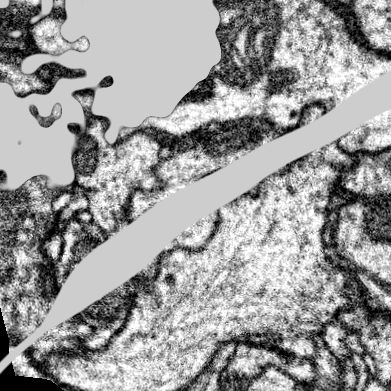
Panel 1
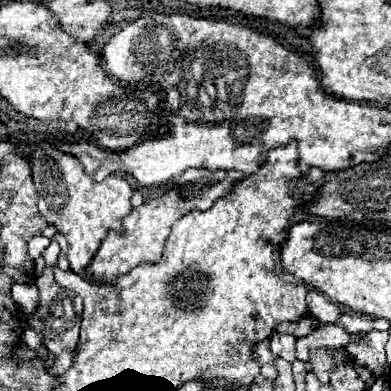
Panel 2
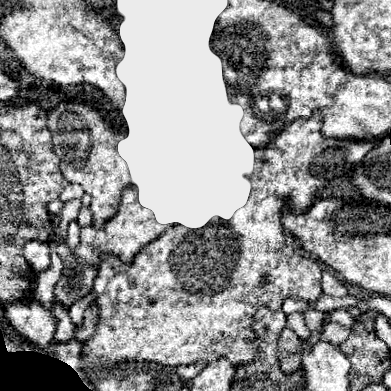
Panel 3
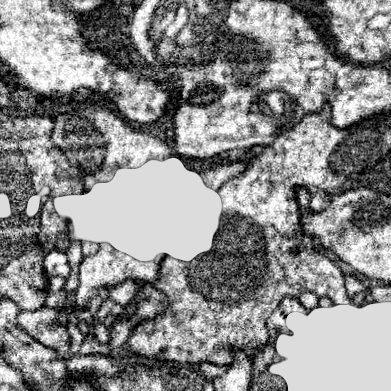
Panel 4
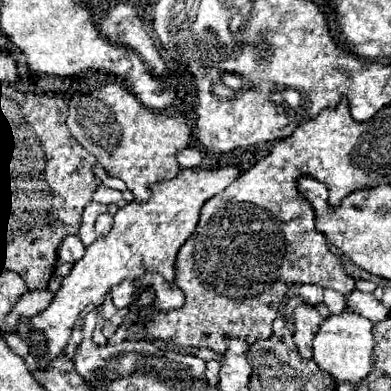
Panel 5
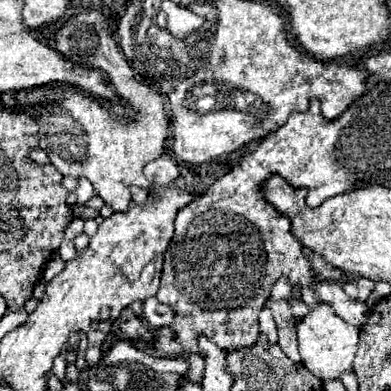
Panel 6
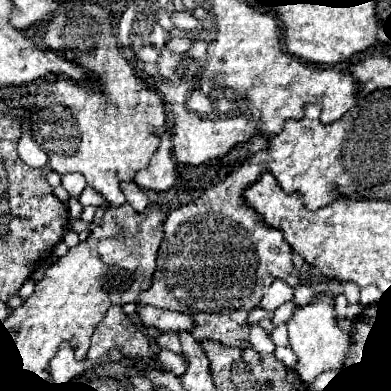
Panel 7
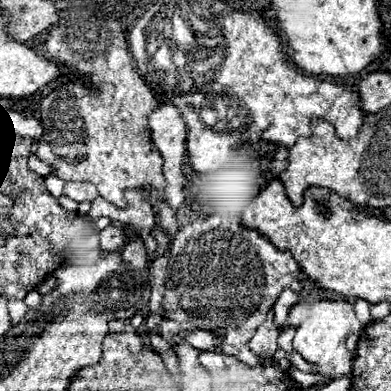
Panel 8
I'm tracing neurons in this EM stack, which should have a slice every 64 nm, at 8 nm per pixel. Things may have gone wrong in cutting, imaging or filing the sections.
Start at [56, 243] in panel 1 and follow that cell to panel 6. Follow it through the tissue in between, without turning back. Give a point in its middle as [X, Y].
[56, 265]

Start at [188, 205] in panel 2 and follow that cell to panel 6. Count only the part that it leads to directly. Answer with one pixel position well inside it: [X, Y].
[124, 263]

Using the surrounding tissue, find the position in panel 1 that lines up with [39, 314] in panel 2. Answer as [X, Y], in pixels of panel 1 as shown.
[62, 263]

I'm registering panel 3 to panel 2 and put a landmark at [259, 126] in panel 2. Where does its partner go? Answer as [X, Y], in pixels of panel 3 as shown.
[285, 102]

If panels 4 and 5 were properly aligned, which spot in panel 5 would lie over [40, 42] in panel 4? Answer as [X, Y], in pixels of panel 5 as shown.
[63, 27]

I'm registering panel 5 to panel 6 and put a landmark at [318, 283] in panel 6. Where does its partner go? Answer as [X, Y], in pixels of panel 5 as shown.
[336, 278]

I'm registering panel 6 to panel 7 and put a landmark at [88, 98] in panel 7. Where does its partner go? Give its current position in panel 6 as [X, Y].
[89, 98]

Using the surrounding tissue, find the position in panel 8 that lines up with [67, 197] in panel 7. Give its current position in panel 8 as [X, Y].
[78, 209]

